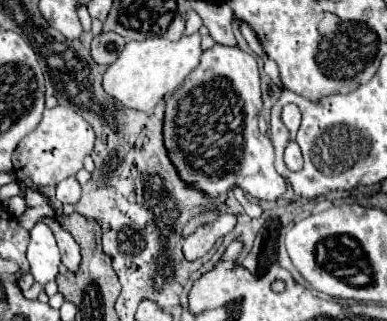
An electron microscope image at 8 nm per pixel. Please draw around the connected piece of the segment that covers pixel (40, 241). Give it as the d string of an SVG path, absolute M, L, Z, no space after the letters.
M36 223L30 231L30 245L26 251L26 257L30 261L30 273L34 279L42 285L48 281L54 281L60 267L60 253L56 247L56 239L48 225Z

